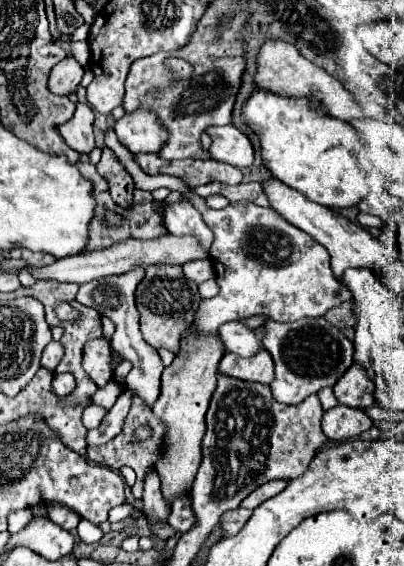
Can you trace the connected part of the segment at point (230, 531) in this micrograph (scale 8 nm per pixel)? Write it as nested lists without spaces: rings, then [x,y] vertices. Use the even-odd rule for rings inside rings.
[[[232,509],[232,511],[226,511],[222,517],[220,517],[220,529],[222,529],[222,535],[224,537],[230,537],[230,535],[236,535],[242,525],[250,519],[252,511],[250,509]]]

